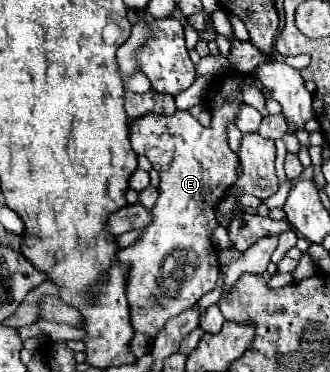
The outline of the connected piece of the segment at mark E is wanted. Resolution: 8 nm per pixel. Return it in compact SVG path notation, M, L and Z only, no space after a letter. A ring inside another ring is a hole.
M223 72L219 76L215 76L215 80L209 86L209 94L205 100L209 114L211 114L211 126L203 128L189 112L177 110L173 116L153 116L153 114L145 114L139 116L137 120L131 122L129 128L129 138L131 138L131 146L137 154L147 156L147 160L151 162L153 170L157 170L160 176L159 196L155 208L151 210L153 214L153 222L151 226L147 226L143 230L143 236L133 244L123 248L117 256L121 262L129 262L129 278L127 278L127 298L129 298L129 306L131 306L131 320L133 320L133 328L141 334L149 334L155 336L169 318L181 314L183 310L191 308L203 294L207 294L209 290L215 288L219 270L217 270L217 262L219 258L215 256L217 250L211 242L211 232L219 226L215 220L215 208L217 204L223 200L223 196L227 194L227 188L231 188L237 180L237 154L233 154L233 150L227 144L227 126L235 122L235 118L239 116L243 102L243 84L249 86L257 86L265 98L271 98L267 94L267 90L263 90L263 86L259 86L259 80L255 78L255 74L239 74L239 72Z

